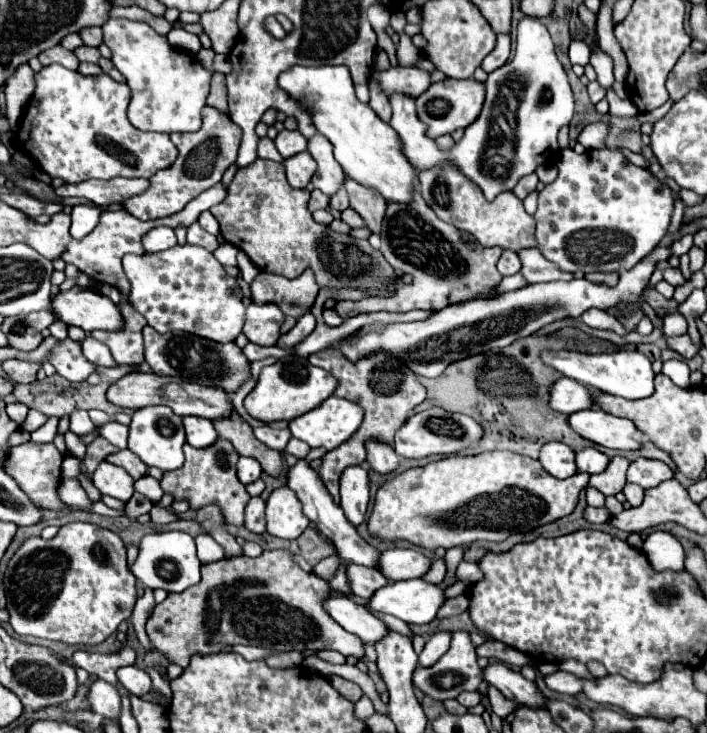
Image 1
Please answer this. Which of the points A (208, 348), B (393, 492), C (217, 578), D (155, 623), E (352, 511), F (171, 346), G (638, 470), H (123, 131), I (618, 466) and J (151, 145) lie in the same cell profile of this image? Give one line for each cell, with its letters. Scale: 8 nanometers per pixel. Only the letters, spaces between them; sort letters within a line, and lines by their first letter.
A F
B
C D
E
G
H J
I

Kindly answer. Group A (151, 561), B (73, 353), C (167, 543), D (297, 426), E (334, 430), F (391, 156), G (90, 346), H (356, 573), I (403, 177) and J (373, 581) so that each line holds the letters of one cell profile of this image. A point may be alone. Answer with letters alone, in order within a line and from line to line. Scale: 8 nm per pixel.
A C
B
D E
F I
G
H J

